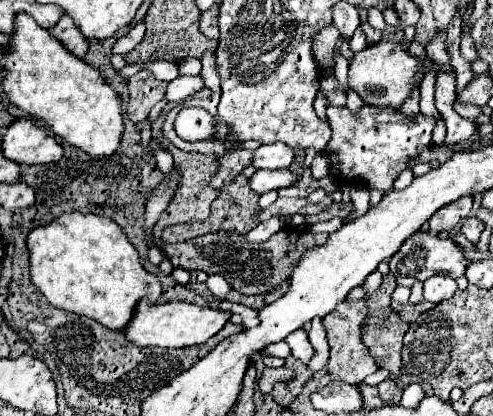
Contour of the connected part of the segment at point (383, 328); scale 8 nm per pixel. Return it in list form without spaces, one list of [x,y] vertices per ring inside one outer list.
[[[385,275],[383,277],[383,283],[379,285],[379,289],[373,293],[373,303],[367,303],[367,319],[365,319],[365,325],[363,325],[363,341],[365,345],[369,347],[371,351],[371,357],[377,361],[379,367],[387,369],[393,379],[397,381],[397,385],[401,385],[401,389],[405,389],[409,383],[401,383],[401,347],[403,347],[403,337],[409,329],[409,323],[401,321],[399,315],[391,309],[391,293],[395,291],[397,283],[395,283],[395,277],[393,275]]]

